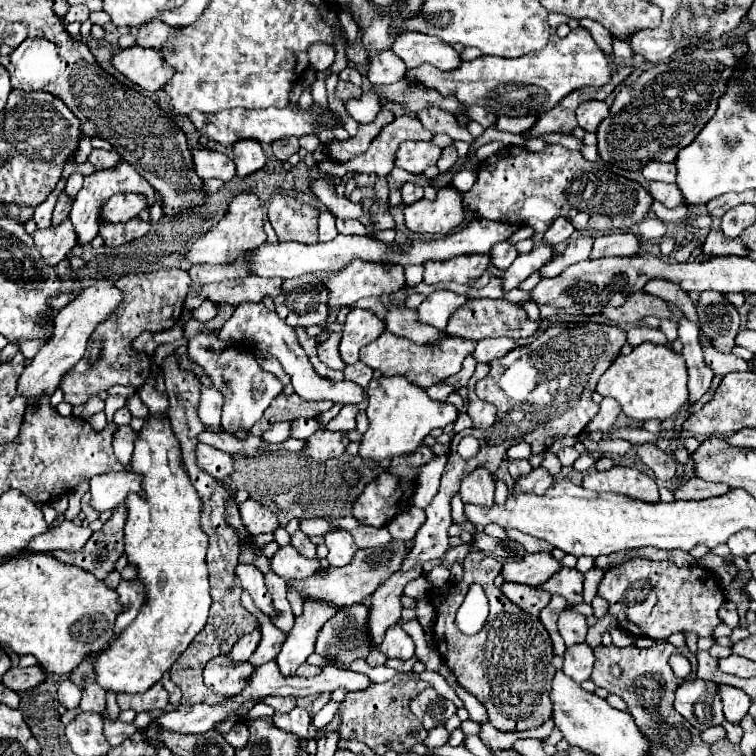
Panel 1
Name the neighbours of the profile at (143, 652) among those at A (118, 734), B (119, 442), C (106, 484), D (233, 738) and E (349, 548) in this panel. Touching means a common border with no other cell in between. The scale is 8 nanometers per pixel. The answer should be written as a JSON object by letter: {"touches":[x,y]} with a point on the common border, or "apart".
{"A":"apart","B":{"touches":[133,448]},"C":{"touches":[141,486]},"D":"apart","E":"apart"}

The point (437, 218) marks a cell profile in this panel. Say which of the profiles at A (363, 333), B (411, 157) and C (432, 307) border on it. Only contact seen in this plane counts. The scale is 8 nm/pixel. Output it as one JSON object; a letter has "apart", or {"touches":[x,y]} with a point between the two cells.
{"A":"apart","B":"apart","C":"apart"}

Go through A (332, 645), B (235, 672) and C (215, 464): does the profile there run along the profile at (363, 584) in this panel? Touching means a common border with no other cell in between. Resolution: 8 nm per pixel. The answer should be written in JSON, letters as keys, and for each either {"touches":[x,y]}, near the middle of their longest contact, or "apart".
{"A":{"touches":[351,604]},"B":"apart","C":"apart"}

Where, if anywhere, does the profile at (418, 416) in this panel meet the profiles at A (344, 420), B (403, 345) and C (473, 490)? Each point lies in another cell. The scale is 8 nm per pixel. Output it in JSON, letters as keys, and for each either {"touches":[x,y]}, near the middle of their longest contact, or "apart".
{"A":{"touches":[368,401]},"B":{"touches":[407,379]},"C":"apart"}

